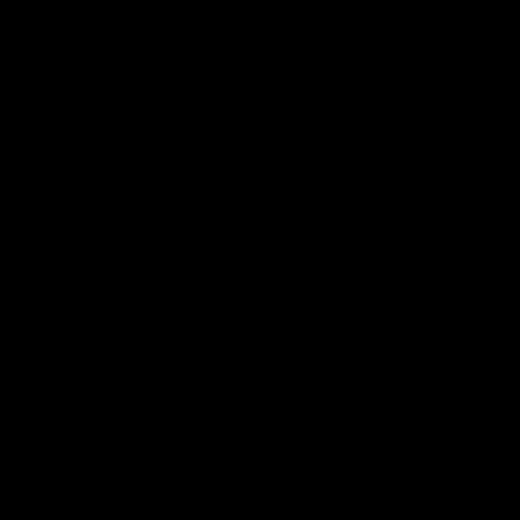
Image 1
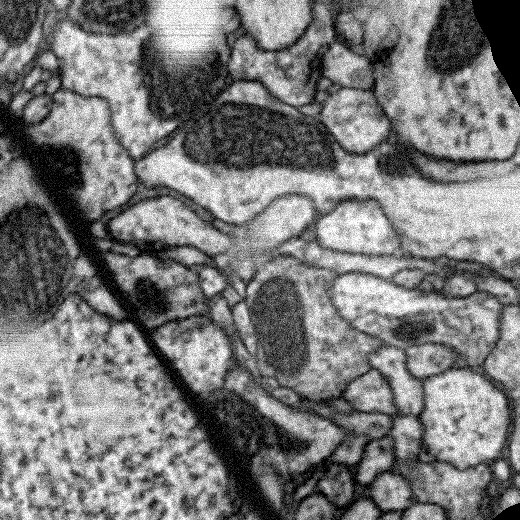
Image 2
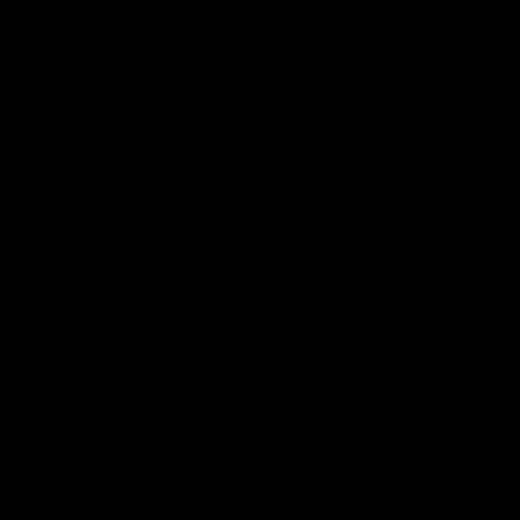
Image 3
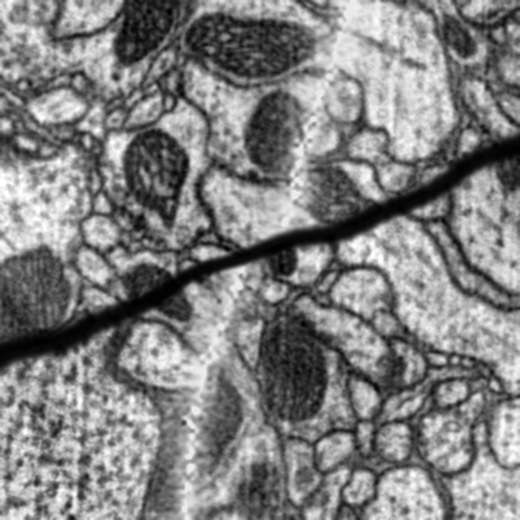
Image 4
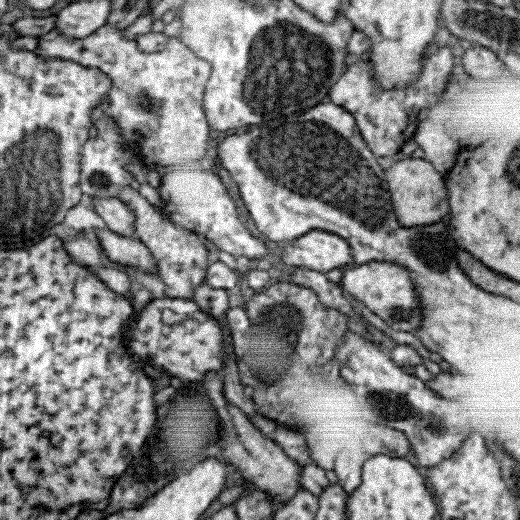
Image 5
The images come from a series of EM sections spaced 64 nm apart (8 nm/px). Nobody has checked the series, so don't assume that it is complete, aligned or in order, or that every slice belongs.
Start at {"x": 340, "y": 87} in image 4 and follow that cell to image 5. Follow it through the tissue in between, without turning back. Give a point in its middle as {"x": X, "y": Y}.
{"x": 359, "y": 43}

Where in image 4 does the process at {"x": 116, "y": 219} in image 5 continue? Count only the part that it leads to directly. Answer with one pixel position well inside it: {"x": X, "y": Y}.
{"x": 94, "y": 268}

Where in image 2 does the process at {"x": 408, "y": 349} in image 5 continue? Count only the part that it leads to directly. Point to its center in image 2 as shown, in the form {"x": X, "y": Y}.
{"x": 408, "y": 278}

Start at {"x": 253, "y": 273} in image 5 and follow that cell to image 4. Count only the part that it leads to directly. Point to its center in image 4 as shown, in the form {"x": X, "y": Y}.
{"x": 274, "y": 291}

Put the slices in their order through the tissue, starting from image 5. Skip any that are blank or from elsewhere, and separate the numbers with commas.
5, 2, 4

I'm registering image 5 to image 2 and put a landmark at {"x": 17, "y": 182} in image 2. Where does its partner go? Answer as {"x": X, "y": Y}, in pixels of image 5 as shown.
{"x": 43, "y": 117}

